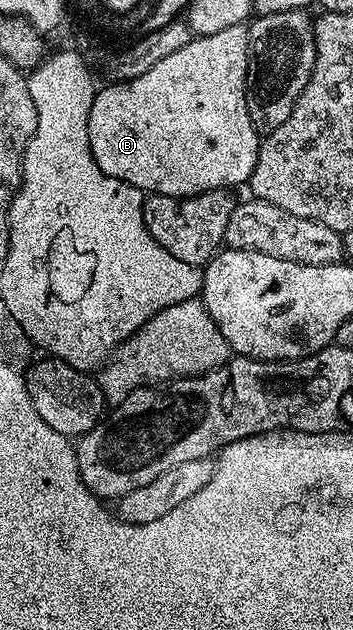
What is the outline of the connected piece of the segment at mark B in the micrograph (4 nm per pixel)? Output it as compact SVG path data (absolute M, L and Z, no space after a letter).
M244 24L235 27L227 27L227 31L215 31L215 35L206 37L194 36L187 47L179 47L179 51L171 51L167 59L159 59L151 71L143 71L130 81L114 80L113 85L106 89L98 88L93 94L91 111L89 112L89 146L91 155L99 167L108 171L112 176L121 178L122 181L131 183L137 189L149 195L159 197L194 197L196 193L206 193L212 189L229 189L233 185L244 186L249 176L253 174L253 168L257 162L257 152L261 150L262 138L259 130L253 125L253 120L247 107L247 71L249 70L249 31Z

